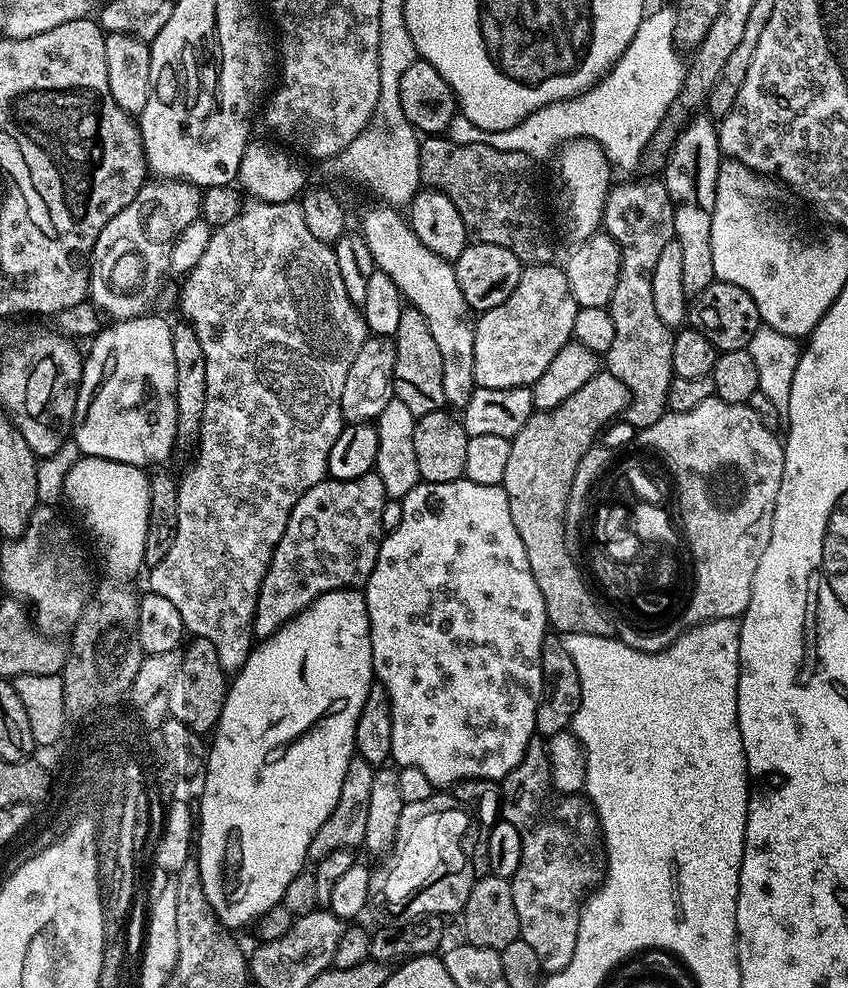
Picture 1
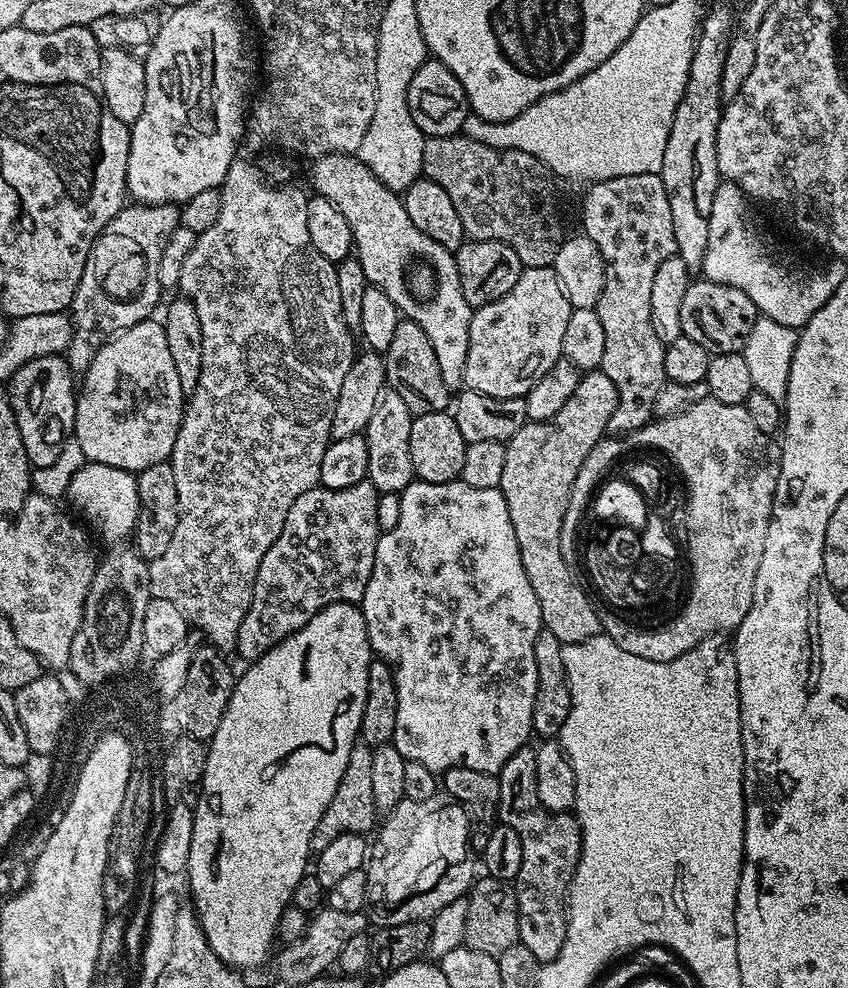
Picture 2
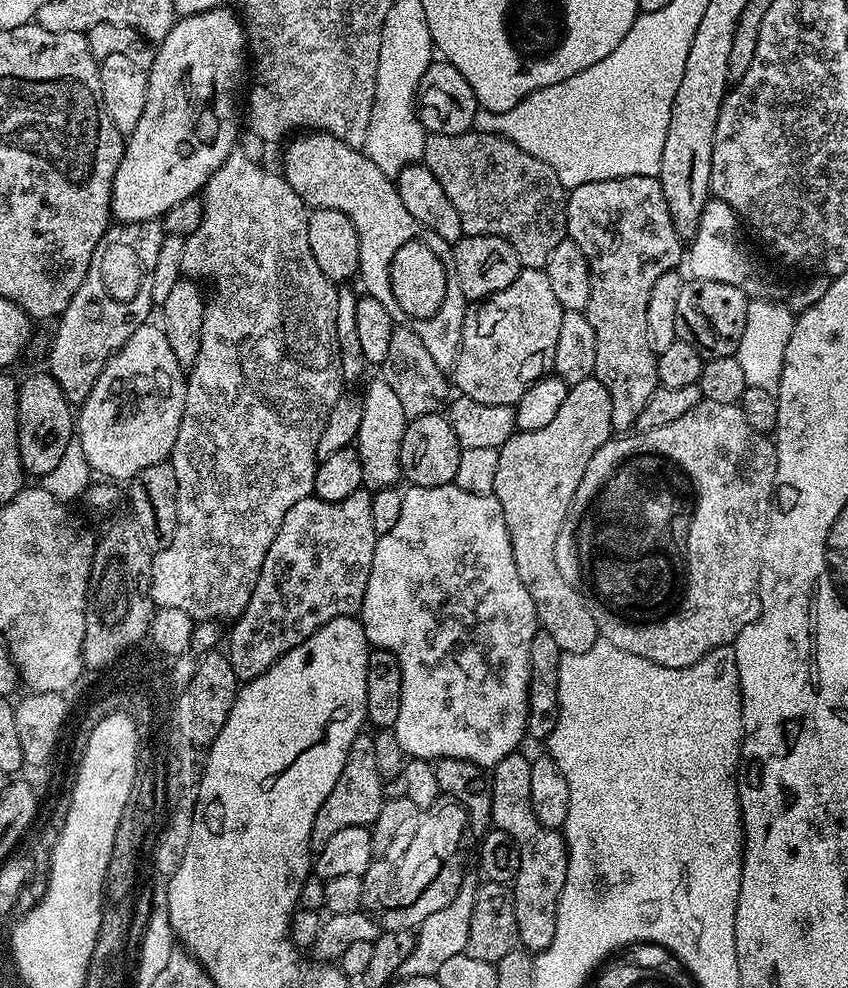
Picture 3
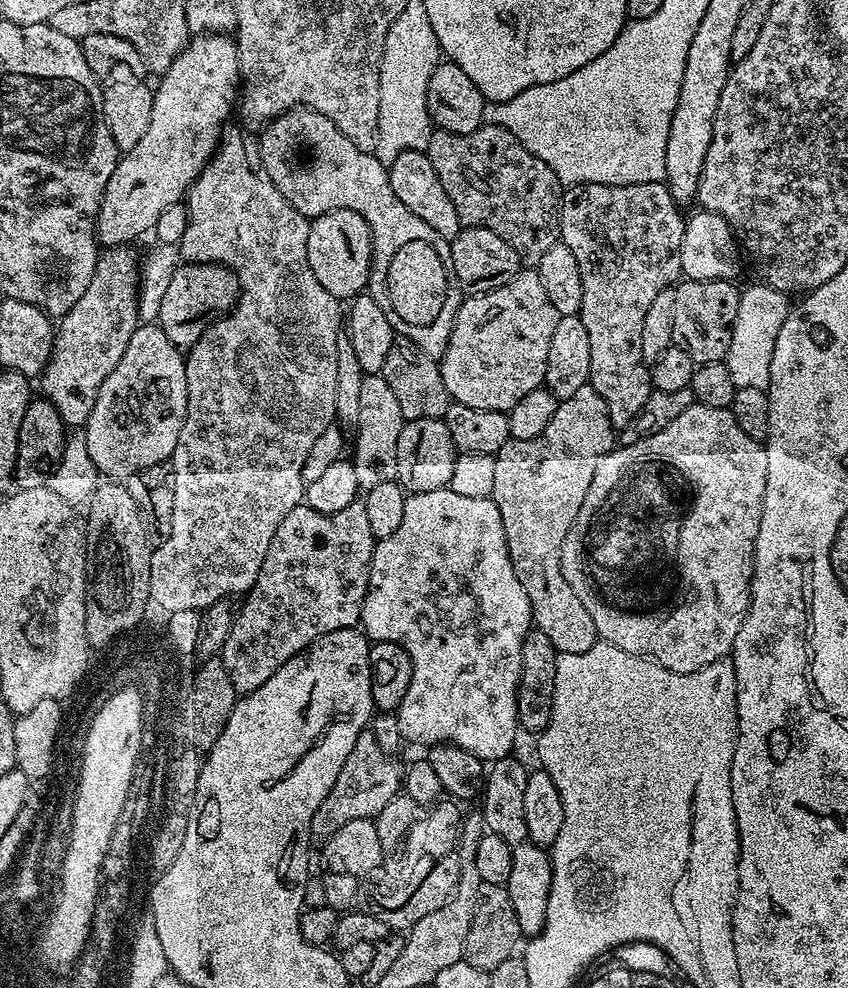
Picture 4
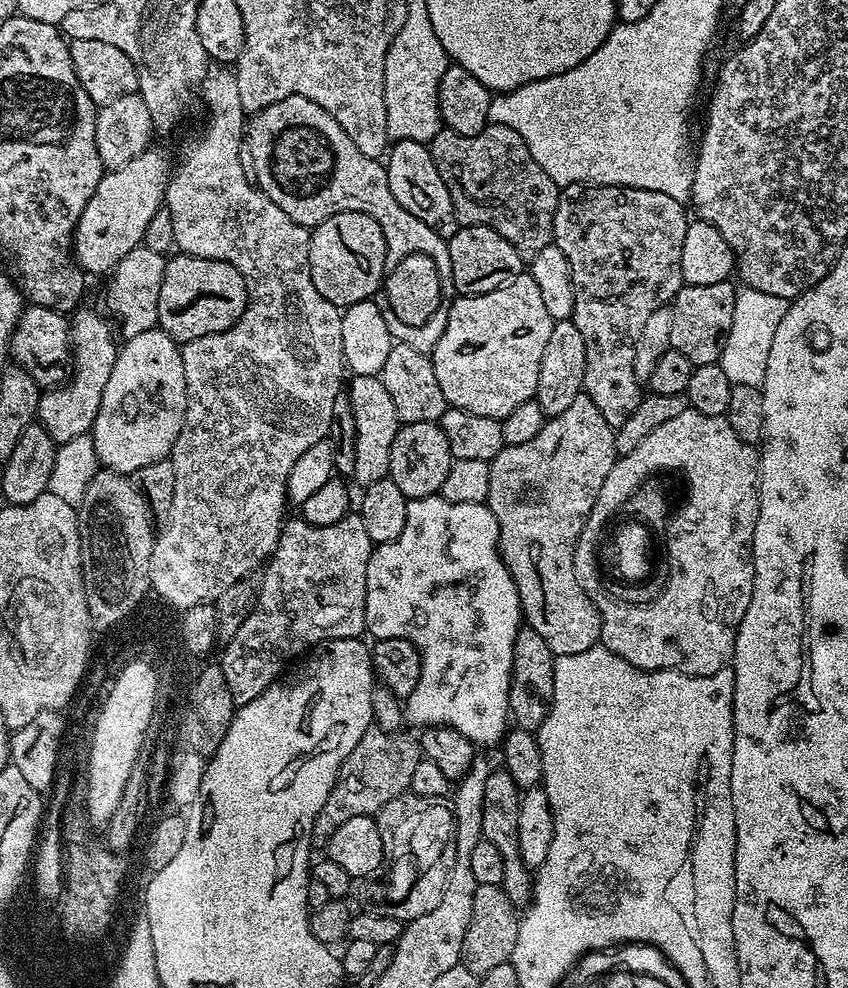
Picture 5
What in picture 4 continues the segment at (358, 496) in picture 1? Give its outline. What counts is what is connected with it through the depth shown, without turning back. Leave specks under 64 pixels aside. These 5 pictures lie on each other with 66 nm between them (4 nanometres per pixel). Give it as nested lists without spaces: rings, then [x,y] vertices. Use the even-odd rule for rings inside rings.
[[[357,498],[353,504],[346,506],[346,510],[338,510],[338,514],[322,514],[318,510],[309,508],[307,503],[301,502],[294,510],[290,510],[290,514],[286,514],[286,518],[282,518],[282,526],[278,526],[278,530],[274,534],[274,542],[270,542],[266,562],[262,562],[262,570],[258,570],[258,578],[254,582],[254,586],[243,597],[242,603],[244,605],[239,605],[238,611],[235,613],[232,629],[229,632],[229,637],[226,638],[222,651],[224,665],[230,674],[230,682],[234,682],[234,690],[237,694],[258,690],[258,686],[262,686],[262,682],[266,682],[266,678],[270,678],[270,674],[274,674],[274,670],[278,670],[299,652],[303,652],[322,634],[330,634],[334,630],[342,630],[343,628],[355,628],[360,624],[362,606],[370,582],[370,562],[375,549],[376,539],[374,534],[370,534],[370,518],[366,515],[363,499]]]

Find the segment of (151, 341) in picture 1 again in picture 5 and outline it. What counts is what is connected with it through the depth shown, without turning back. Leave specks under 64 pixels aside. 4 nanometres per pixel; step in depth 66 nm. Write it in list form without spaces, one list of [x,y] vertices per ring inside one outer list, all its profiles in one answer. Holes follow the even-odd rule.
[[[159,327],[146,330],[136,337],[130,337],[123,341],[122,347],[116,353],[114,370],[110,373],[110,379],[106,381],[106,390],[102,390],[102,406],[98,406],[98,418],[94,418],[94,426],[91,430],[91,438],[94,442],[94,450],[98,454],[101,465],[111,472],[123,472],[125,474],[135,474],[144,466],[159,460],[169,459],[172,455],[172,448],[176,444],[178,434],[184,425],[184,415],[186,414],[186,374],[182,370],[181,345],[171,340],[165,332],[161,332]]]

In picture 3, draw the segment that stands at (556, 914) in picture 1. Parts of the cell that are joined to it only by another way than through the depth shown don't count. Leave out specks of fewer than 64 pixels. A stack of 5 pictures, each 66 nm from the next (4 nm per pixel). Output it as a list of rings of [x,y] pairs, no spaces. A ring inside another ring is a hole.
[[[517,750],[510,753],[502,762],[491,769],[492,781],[492,823],[497,828],[506,830],[510,838],[520,848],[520,865],[516,879],[510,885],[512,901],[514,902],[514,918],[518,922],[520,944],[527,951],[535,954],[544,952],[554,942],[554,926],[556,925],[556,907],[558,898],[562,894],[562,886],[566,880],[566,866],[568,865],[568,845],[559,831],[542,826],[532,809],[530,802],[530,760],[523,756],[523,751]]]

